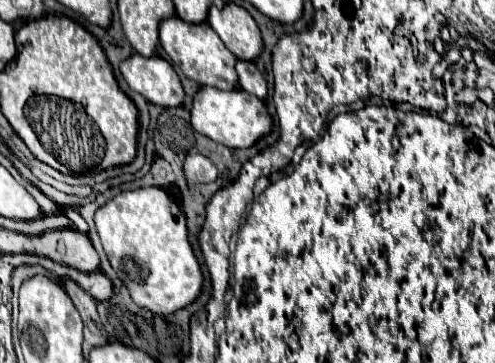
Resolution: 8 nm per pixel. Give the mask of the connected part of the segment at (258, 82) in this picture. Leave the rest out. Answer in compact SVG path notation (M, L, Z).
M239 60L237 74L239 74L239 88L243 88L245 92L249 92L261 100L267 96L267 82L253 62Z

